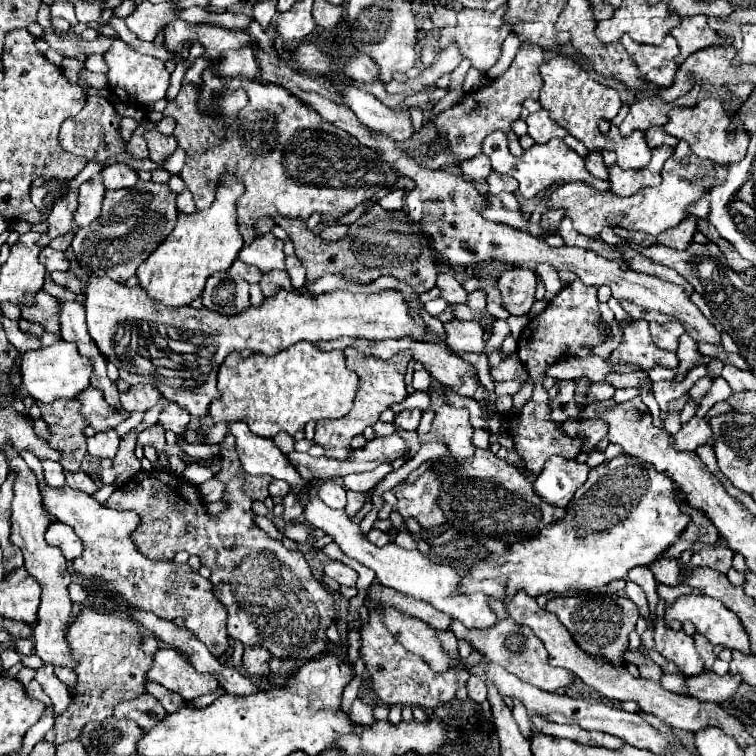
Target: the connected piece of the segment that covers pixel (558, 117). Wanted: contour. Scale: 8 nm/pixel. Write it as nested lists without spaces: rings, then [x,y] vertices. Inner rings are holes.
[[[553,55],[549,61],[543,61],[539,67],[543,75],[543,89],[539,103],[551,113],[551,119],[565,127],[573,137],[581,139],[589,151],[609,149],[613,151],[613,141],[599,131],[599,119],[613,119],[619,113],[621,99],[613,87],[601,85],[589,77],[589,73],[571,57]]]

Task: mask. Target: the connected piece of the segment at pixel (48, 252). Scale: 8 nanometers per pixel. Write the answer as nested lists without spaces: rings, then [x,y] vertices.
[[[49,245],[41,251],[41,263],[47,267],[49,273],[53,271],[69,271],[69,259],[63,251],[55,251]]]

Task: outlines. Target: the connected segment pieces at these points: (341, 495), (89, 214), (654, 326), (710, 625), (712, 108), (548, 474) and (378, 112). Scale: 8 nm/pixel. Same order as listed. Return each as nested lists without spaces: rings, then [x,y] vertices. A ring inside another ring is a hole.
[[[323,481],[317,489],[317,495],[323,503],[327,503],[333,509],[345,509],[347,503],[347,491],[337,481]]]
[[[97,173],[79,187],[79,209],[75,213],[75,223],[77,223],[75,229],[91,225],[93,219],[99,217],[103,197],[105,197],[105,185],[101,173]]]
[[[669,321],[669,323],[651,323],[651,337],[653,337],[653,343],[659,345],[659,347],[665,347],[669,351],[675,351],[677,349],[677,343],[679,343],[679,337],[685,333],[685,327],[679,325],[679,321]]]
[[[681,595],[677,597],[677,601],[673,605],[665,605],[665,625],[669,625],[671,621],[691,621],[695,625],[695,629],[705,635],[711,645],[725,645],[729,649],[737,649],[741,653],[749,653],[749,637],[739,621],[739,617],[729,611],[719,599],[711,599],[707,595]]]
[[[705,99],[701,103],[697,103],[695,107],[677,107],[673,109],[669,123],[665,125],[665,131],[677,139],[685,139],[691,147],[691,151],[701,157],[701,159],[709,159],[715,161],[719,165],[725,163],[733,163],[733,161],[741,161],[741,157],[745,157],[745,149],[747,149],[747,133],[743,127],[735,129],[735,139],[729,139],[729,125],[733,121],[733,115],[723,107],[723,103],[719,99]]]
[[[553,455],[545,461],[545,467],[537,475],[533,489],[547,503],[557,507],[567,507],[575,491],[587,481],[587,475],[589,475],[587,463],[577,463],[575,459]]]
[[[349,87],[343,91],[343,101],[355,115],[369,127],[391,135],[395,141],[407,141],[413,137],[413,125],[409,117],[409,109],[391,109],[383,105],[371,93]]]

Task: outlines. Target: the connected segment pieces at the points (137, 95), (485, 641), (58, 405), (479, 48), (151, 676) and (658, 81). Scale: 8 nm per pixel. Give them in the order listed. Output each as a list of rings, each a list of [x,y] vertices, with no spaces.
[[[115,41],[111,45],[111,49],[103,57],[105,57],[107,67],[109,67],[109,73],[107,73],[107,77],[109,77],[109,89],[125,105],[137,105],[137,107],[139,105],[149,105],[149,103],[159,101],[159,99],[165,97],[165,93],[169,89],[171,71],[165,67],[165,63],[161,59],[141,55],[141,53],[133,51],[123,41]]]
[[[453,619],[451,631],[459,639],[471,641],[473,647],[479,653],[483,653],[489,661],[501,665],[505,671],[517,675],[521,681],[531,683],[543,691],[563,691],[573,681],[573,673],[569,673],[567,669],[561,669],[561,667],[551,667],[547,663],[547,653],[545,653],[545,647],[541,645],[541,639],[529,627],[517,625],[513,619],[497,621],[495,625],[485,627],[485,629],[465,629],[461,621]]]
[[[57,399],[49,405],[41,405],[41,415],[51,427],[51,437],[47,441],[53,445],[53,449],[61,449],[61,453],[65,453],[61,465],[71,473],[79,471],[81,461],[87,455],[83,435],[87,425],[77,409],[77,403]]]
[[[507,5],[499,7],[497,11],[483,11],[483,9],[461,9],[457,13],[457,25],[455,27],[443,27],[439,37],[439,47],[447,47],[451,41],[455,41],[465,57],[471,59],[473,67],[479,71],[487,71],[493,67],[501,55],[501,43],[509,35],[509,23],[503,19],[507,13]]]
[[[161,647],[155,653],[151,671],[147,673],[149,681],[155,681],[169,691],[179,693],[183,699],[195,699],[219,689],[219,683],[211,675],[197,673],[177,649]]]
[[[625,33],[623,47],[647,83],[657,87],[671,87],[677,71],[677,55],[681,53],[673,35],[667,35],[661,45],[641,45]]]

